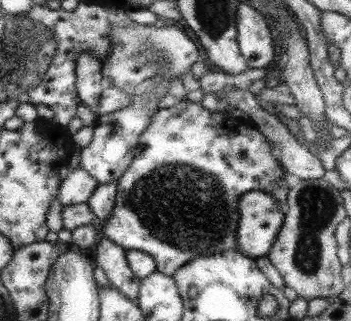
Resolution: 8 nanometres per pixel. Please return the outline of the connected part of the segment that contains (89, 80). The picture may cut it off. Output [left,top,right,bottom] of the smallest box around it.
[74,52,102,118]

